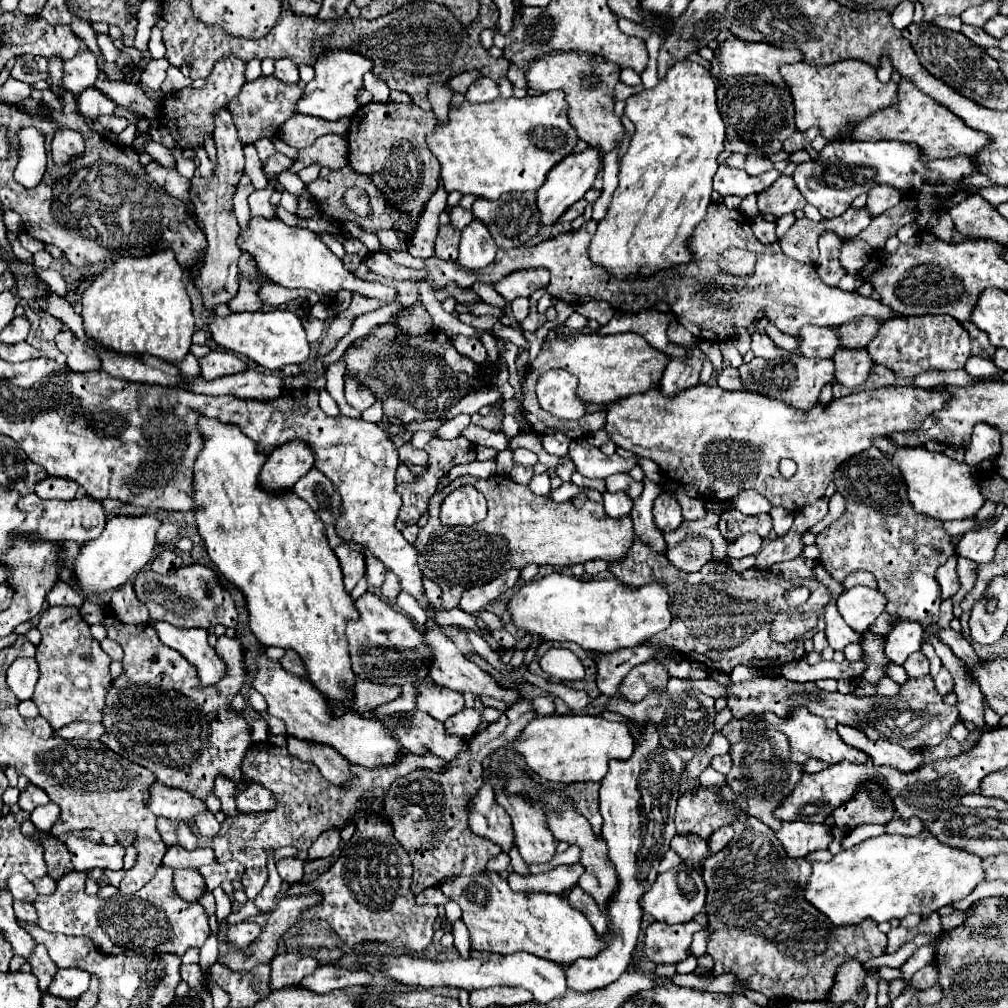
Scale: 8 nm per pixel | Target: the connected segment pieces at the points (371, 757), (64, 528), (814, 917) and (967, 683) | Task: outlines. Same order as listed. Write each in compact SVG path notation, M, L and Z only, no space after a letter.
M265 654L259 656L259 672L253 680L253 688L265 696L269 714L285 722L289 736L333 746L351 764L373 770L399 764L405 756L409 756L409 752L391 736L389 730L385 730L385 726L377 718L361 718L351 710L343 712L343 716L333 714L329 700L311 682L285 672L279 662L269 662Z
M31 494L31 496L21 496L17 508L25 514L25 522L19 526L21 536L39 542L55 542L55 540L89 542L97 538L105 528L105 512L101 504L91 496L65 502L65 500L41 500L39 496Z
M753 816L745 822L733 822L735 836L723 852L711 854L703 860L703 880L707 884L705 912L709 918L709 942L707 954L715 960L713 974L733 974L743 980L749 988L765 994L767 998L779 1000L803 1000L803 1002L825 1002L837 978L837 968L849 960L865 964L871 958L887 952L887 934L879 930L875 920L863 920L861 924L835 926L819 912L811 902L805 900L805 886L811 876L809 860L789 858L775 832Z
M875 446L839 464L833 474L833 484L845 498L847 508L839 520L817 534L815 546L821 550L819 564L837 582L843 582L855 570L871 572L877 578L879 592L887 598L885 612L895 618L919 622L925 628L937 656L953 676L953 690L957 694L957 710L961 720L983 728L983 696L979 684L969 674L967 664L953 656L951 648L931 634L937 624L941 604L935 570L955 554L953 548L949 550L949 534L945 532L943 522L931 520L931 516L923 516L913 510L901 470Z

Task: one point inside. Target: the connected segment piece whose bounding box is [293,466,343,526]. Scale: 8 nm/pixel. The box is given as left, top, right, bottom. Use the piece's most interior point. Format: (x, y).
(314, 488)

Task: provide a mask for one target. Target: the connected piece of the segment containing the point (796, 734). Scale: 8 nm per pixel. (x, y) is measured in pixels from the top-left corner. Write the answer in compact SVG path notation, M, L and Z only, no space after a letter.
M797 708L791 718L779 726L781 732L787 734L789 738L789 744L791 744L791 760L795 760L797 764L805 764L807 758L817 758L817 760L823 760L827 764L837 764L841 760L849 760L849 762L867 762L869 760L869 754L853 748L853 746L847 746L841 736L837 734L837 730L829 730L823 722L823 718L811 714L807 708Z

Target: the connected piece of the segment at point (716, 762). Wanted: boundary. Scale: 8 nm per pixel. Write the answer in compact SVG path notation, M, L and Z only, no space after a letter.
M723 754L723 756L715 756L711 760L711 768L715 768L717 772L721 774L727 774L731 770L731 756L729 754Z

